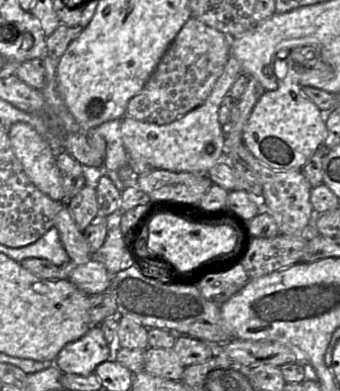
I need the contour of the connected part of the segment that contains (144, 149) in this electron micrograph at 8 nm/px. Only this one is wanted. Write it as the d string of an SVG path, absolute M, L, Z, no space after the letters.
M230 54L208 98L171 123L157 125L126 115L122 117L121 138L128 155L148 163L153 169L207 174L213 166L225 161L225 134L218 119L218 112L224 97L229 94L233 83L242 73L240 62Z

